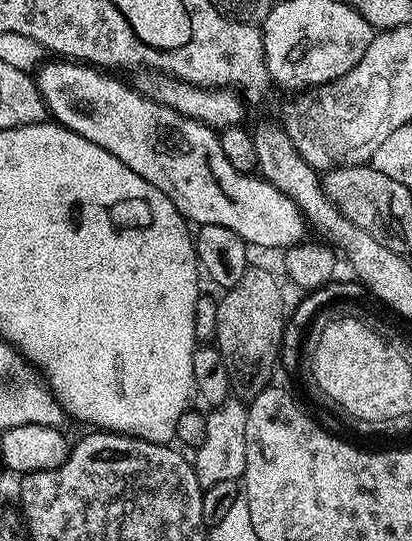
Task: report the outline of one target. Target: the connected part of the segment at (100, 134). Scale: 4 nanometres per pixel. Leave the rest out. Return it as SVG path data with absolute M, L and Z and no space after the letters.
M54 58L51 61L51 64L43 63L36 72L38 89L46 104L47 113L65 128L71 128L76 134L88 138L88 142L96 142L96 146L120 158L120 162L124 162L128 170L136 170L136 174L140 174L144 182L152 182L156 190L168 194L176 210L180 210L180 214L185 216L191 225L228 226L228 230L236 230L236 234L240 234L240 238L244 238L247 245L255 249L285 250L294 244L303 243L308 221L296 202L288 198L288 194L262 179L261 175L236 170L236 166L228 162L215 129L148 98L143 92L139 92L137 87L130 85L129 88L124 81L117 80L114 77L116 75L101 67L65 58Z

